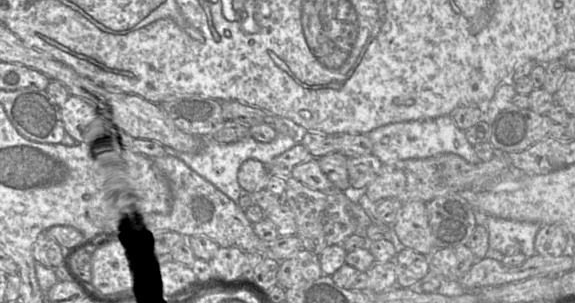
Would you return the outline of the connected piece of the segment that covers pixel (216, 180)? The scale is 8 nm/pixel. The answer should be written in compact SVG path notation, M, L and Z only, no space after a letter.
M277 134L274 140L269 143L258 142L250 135L240 141L229 144L217 143L211 138L203 138L202 148L197 153L182 153L170 147L165 147L165 153L183 161L193 171L236 202L241 194L245 193L245 190L240 187L237 181L239 168L244 161L255 159L267 166L273 158L291 149L298 143L292 137L283 134Z

